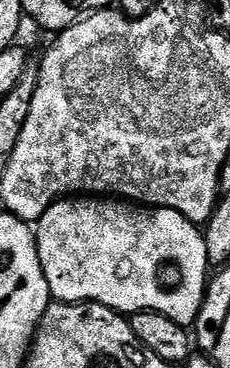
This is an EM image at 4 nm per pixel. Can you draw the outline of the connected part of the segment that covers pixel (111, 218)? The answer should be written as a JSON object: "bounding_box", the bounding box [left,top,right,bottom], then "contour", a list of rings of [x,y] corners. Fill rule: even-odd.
{"bounding_box":[37,197,209,328],"contour":[[[64,197],[37,224],[39,260],[52,296],[68,303],[100,303],[120,313],[160,311],[177,325],[194,328],[209,282],[204,232],[181,213],[164,207],[132,205],[111,197]]]}

